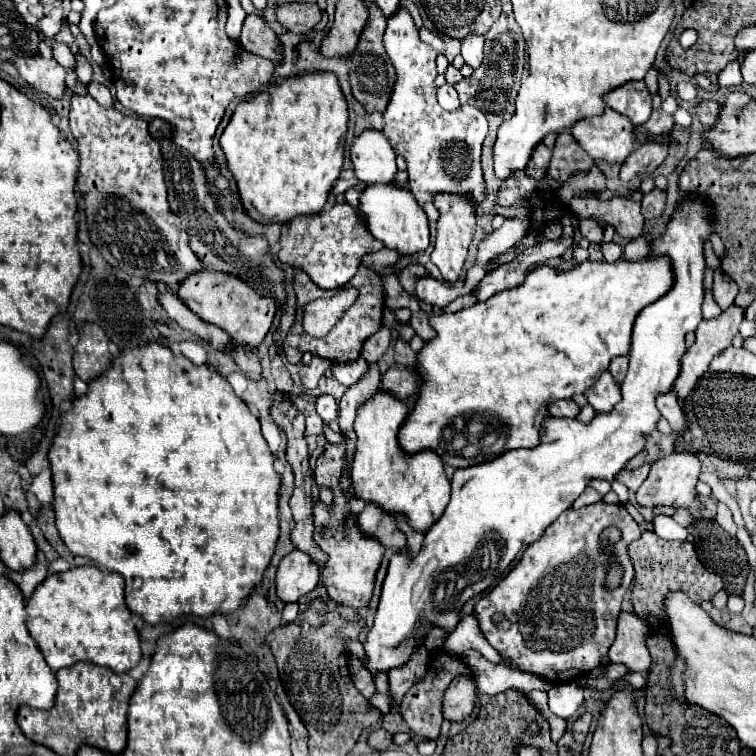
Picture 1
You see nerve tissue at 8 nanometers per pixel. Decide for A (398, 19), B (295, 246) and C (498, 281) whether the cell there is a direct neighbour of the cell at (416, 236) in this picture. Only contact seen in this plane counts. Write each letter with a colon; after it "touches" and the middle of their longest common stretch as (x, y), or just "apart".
A: touches (419, 204)
B: touches (368, 228)
C: apart

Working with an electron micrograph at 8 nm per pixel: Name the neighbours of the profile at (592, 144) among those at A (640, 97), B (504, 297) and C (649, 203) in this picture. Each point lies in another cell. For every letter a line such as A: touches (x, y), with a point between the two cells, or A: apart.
A: touches (621, 114)
B: apart
C: apart

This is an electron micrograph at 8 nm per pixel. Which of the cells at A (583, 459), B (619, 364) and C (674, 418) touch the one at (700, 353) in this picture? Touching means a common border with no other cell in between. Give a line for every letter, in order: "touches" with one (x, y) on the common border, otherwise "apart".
A: touches (679, 370)
B: apart
C: touches (675, 397)

